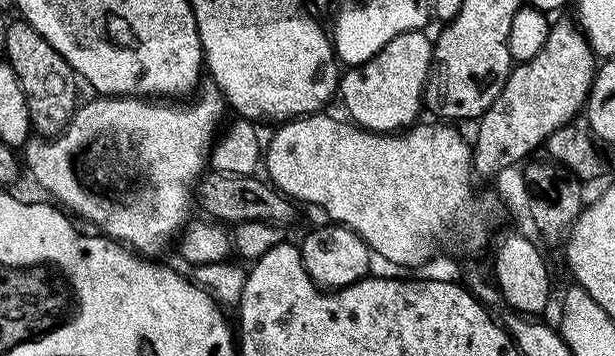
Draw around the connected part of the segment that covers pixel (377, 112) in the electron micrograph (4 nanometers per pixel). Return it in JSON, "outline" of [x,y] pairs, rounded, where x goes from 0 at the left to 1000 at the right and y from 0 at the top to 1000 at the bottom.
{"outline":[[[675,81],[663,93],[650,93],[650,104],[637,104],[611,160],[592,171],[582,188],[571,188],[558,197],[553,211],[553,230],[548,264],[556,267],[556,289],[563,298],[563,312],[571,337],[580,354],[595,368],[618,368],[623,374],[646,374],[672,348],[681,331],[680,309],[688,309],[686,253],[693,244],[696,205],[699,202],[699,174],[706,157],[706,126],[701,101],[693,101],[694,90],[686,81]]]}

